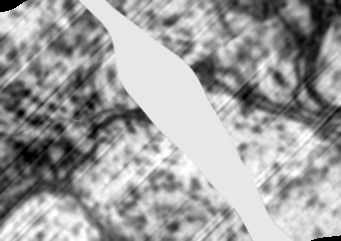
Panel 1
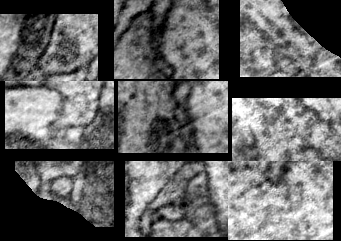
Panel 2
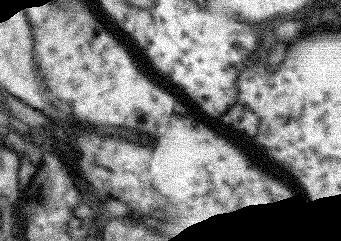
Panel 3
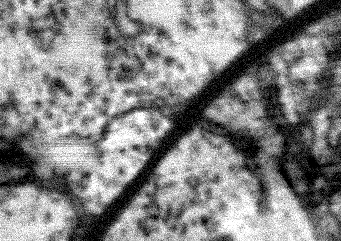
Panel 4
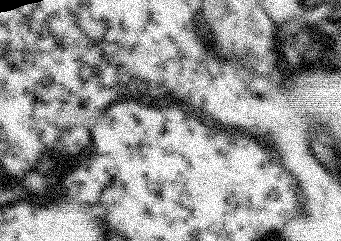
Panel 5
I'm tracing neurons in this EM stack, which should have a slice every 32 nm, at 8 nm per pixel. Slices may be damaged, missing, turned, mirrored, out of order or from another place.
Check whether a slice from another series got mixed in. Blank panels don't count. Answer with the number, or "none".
2

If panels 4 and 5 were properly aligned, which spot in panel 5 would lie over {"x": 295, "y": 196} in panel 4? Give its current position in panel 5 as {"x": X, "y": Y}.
{"x": 329, "y": 180}

